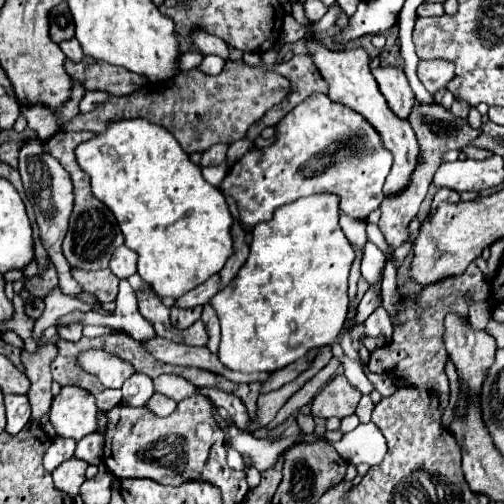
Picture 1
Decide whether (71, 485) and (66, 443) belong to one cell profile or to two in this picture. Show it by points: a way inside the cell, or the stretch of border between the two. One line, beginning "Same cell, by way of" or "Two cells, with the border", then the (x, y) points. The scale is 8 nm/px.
Two cells, with the border (51, 473), (56, 468), (58, 468), (58, 466), (61, 466), (64, 462), (70, 461), (74, 457)

